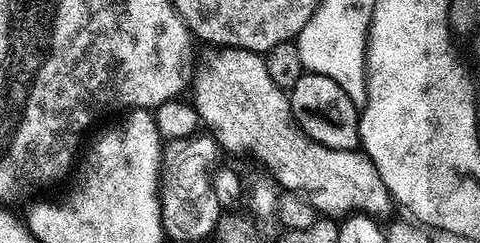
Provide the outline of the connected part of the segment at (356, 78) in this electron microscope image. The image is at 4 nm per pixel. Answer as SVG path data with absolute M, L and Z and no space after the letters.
M307 22L296 36L302 69L333 79L348 94L354 103L360 103L366 96L366 24L310 24Z

